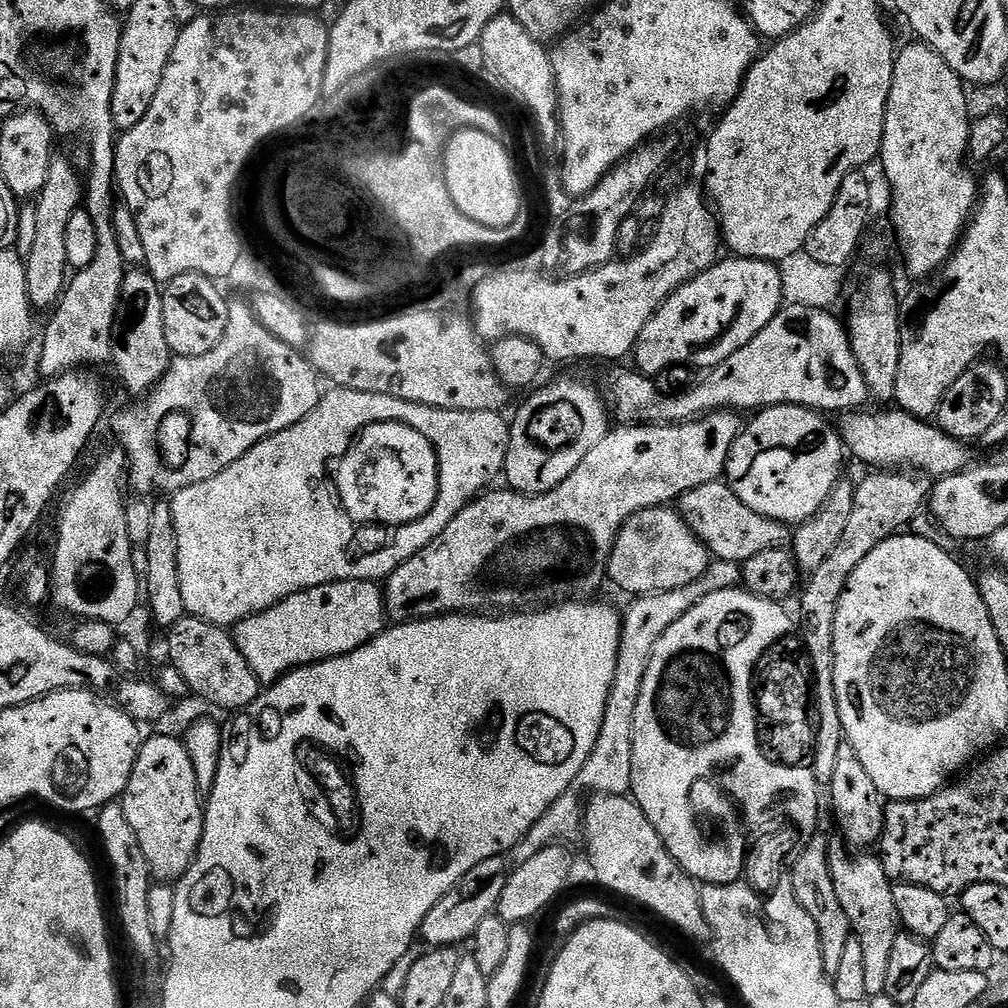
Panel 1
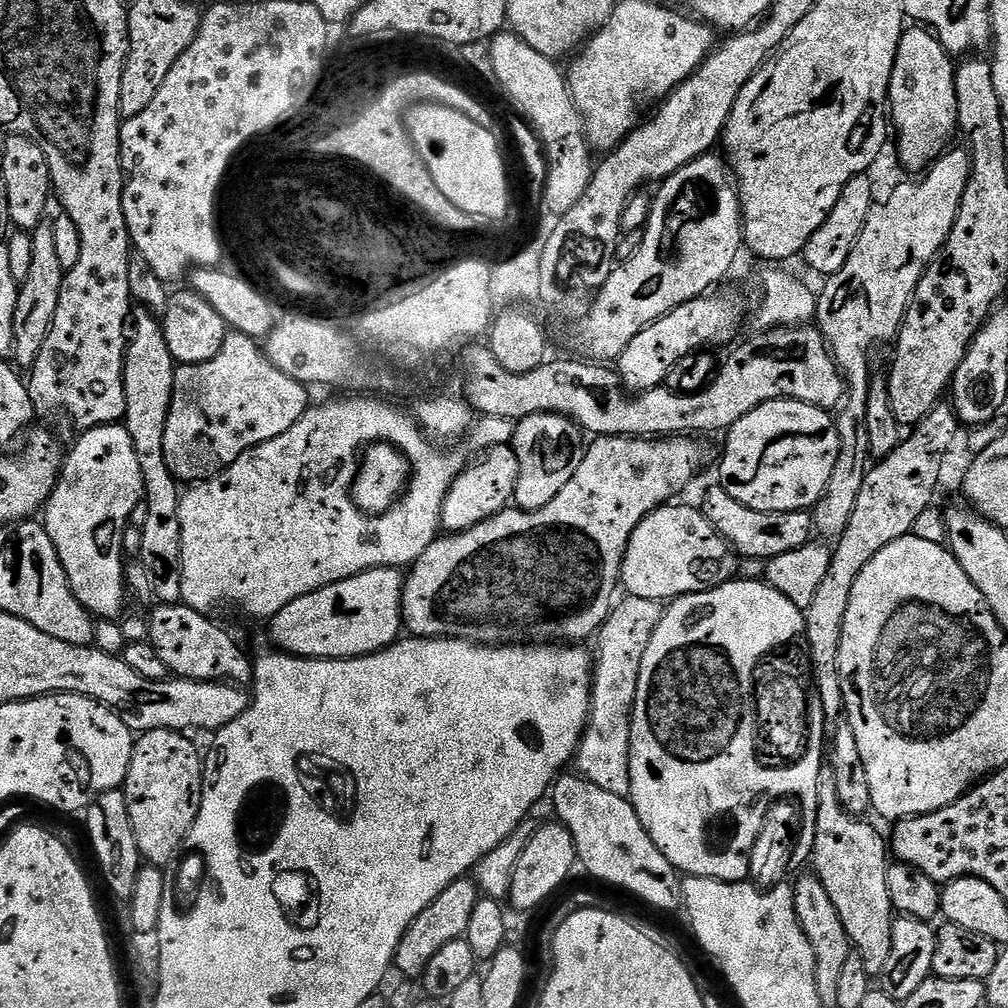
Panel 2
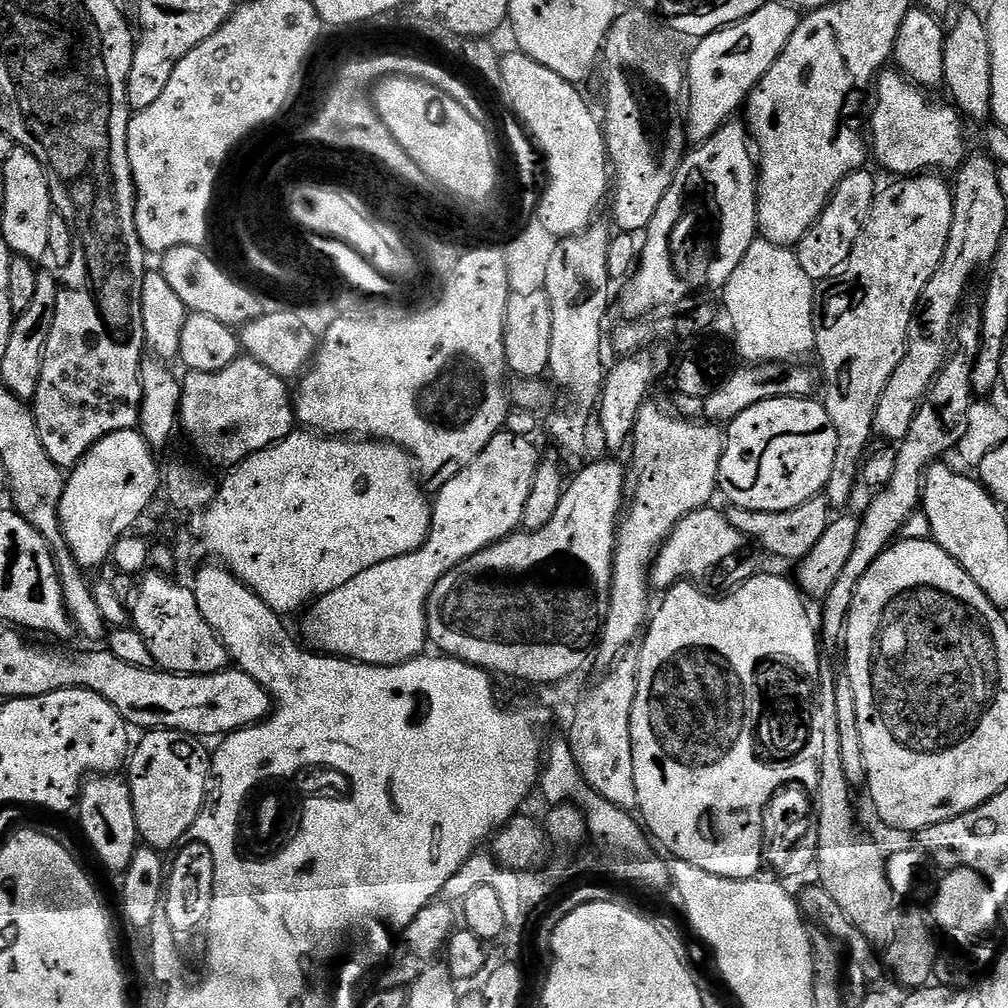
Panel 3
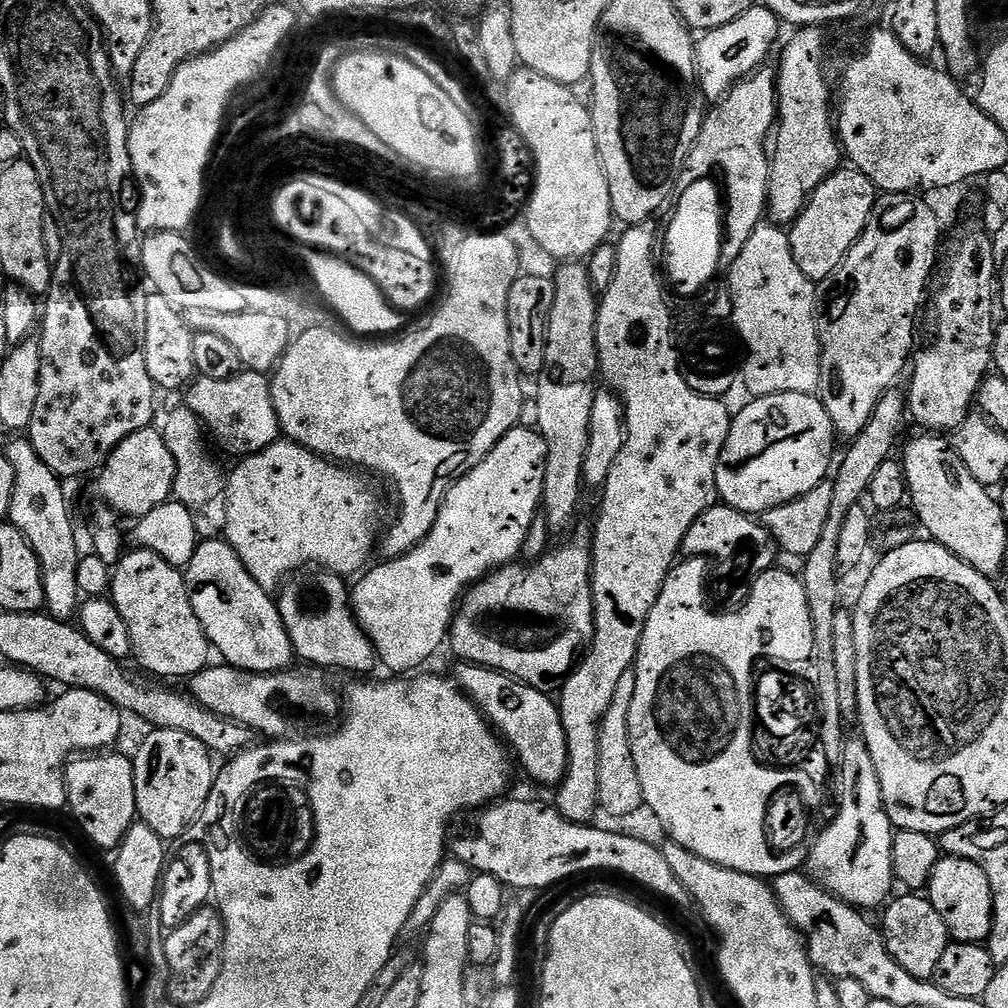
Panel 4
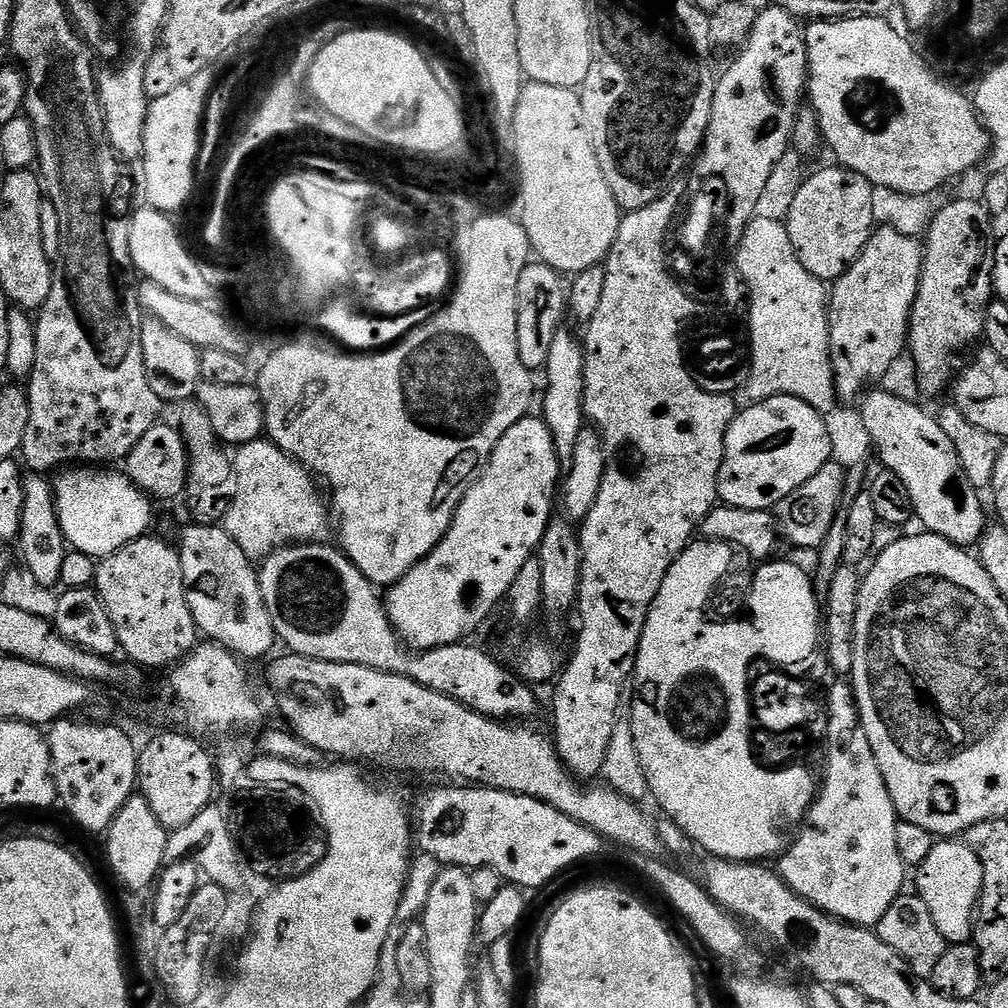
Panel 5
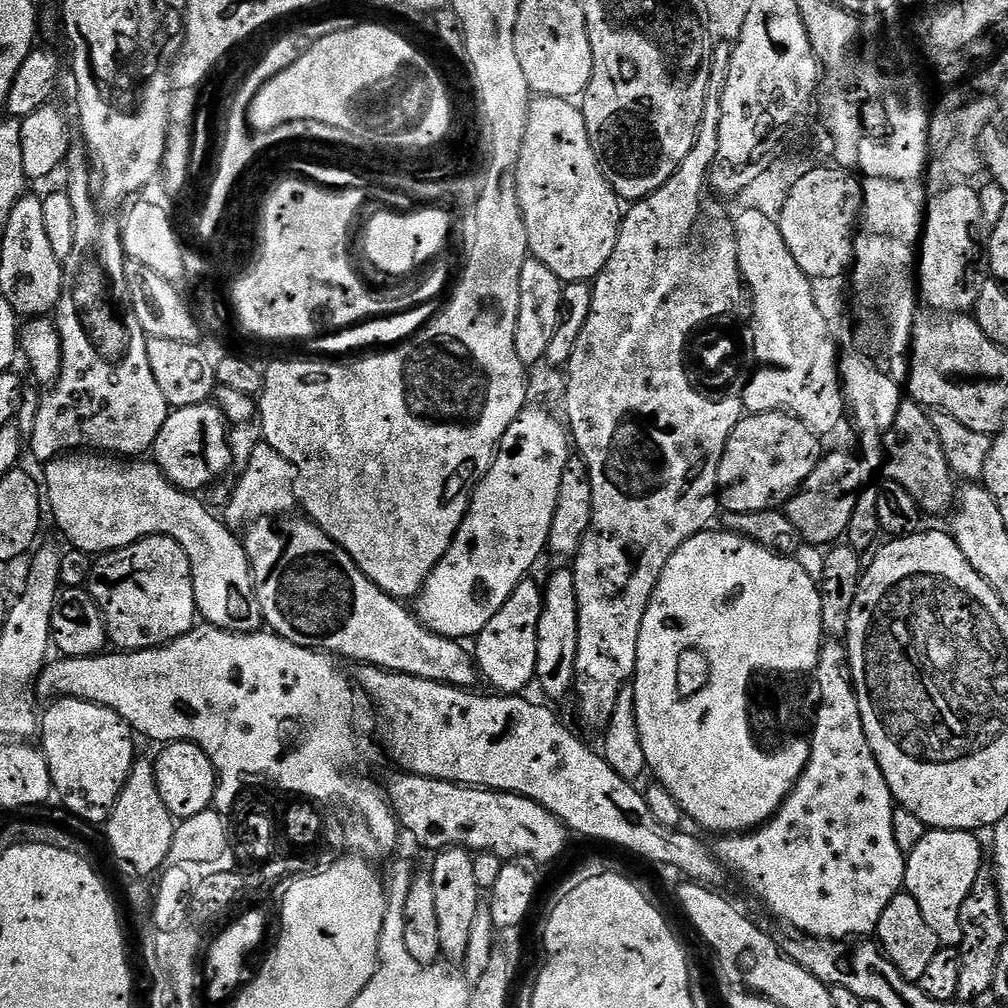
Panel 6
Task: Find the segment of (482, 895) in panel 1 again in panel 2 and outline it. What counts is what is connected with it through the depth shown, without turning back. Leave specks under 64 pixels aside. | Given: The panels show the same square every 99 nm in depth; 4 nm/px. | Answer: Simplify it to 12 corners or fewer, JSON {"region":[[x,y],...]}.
{"region":[[446,886],[406,930],[395,971],[423,977],[446,942],[467,933],[482,893]]}

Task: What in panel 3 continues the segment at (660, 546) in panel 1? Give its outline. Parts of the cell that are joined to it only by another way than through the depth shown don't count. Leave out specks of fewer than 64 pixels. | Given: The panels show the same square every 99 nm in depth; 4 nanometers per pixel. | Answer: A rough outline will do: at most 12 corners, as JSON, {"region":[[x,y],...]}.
{"region":[[716,506],[664,539],[651,587],[700,582],[746,547]]}

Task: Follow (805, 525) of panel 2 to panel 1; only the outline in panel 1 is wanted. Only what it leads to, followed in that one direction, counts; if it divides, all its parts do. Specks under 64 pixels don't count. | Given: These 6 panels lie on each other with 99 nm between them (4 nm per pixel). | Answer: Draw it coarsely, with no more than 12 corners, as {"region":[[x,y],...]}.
{"region":[[724,482],[678,511],[718,560],[783,548],[789,525],[750,510]]}

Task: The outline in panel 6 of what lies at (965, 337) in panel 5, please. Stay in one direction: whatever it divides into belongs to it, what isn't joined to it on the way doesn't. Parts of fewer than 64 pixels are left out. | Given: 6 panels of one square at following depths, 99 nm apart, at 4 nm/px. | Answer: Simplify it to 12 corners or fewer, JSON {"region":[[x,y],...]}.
{"region":[[980,193],[926,204],[918,295],[968,314],[989,271]]}

